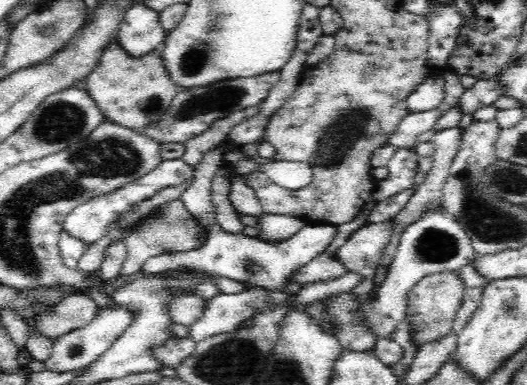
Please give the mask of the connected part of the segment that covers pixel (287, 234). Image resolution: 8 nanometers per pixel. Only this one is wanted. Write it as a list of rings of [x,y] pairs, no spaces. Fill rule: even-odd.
[[[264,213],[255,228],[259,231],[257,238],[266,243],[279,244],[291,239],[304,225],[297,217],[277,217]]]

